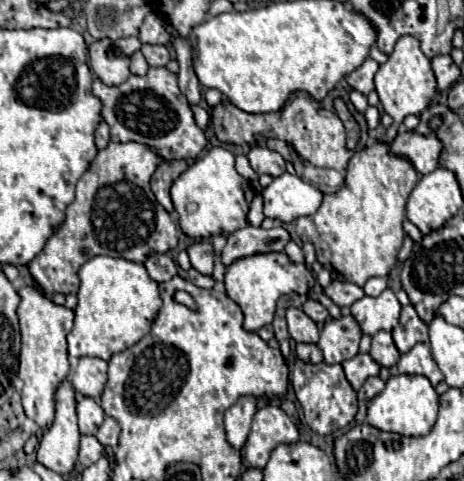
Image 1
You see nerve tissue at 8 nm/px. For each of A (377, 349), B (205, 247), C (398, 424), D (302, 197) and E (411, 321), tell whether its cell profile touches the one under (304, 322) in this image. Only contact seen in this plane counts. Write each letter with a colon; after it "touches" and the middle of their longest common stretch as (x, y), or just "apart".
A: apart
B: apart
C: apart
D: apart
E: apart

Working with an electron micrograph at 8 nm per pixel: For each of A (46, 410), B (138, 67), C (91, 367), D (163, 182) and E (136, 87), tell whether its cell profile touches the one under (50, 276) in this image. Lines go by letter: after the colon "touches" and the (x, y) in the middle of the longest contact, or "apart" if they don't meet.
A: touches (41, 290)
B: apart
C: apart
D: touches (153, 192)
E: touches (140, 143)

